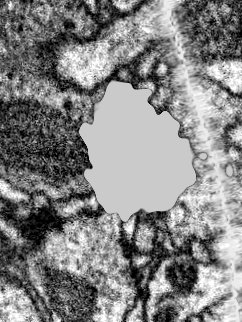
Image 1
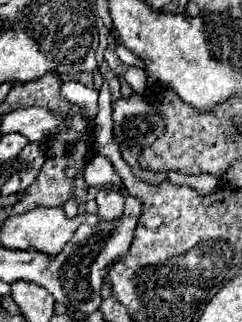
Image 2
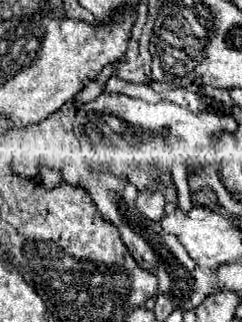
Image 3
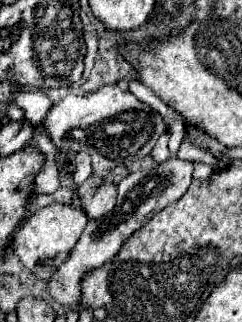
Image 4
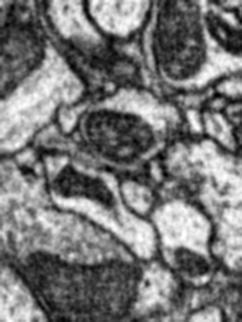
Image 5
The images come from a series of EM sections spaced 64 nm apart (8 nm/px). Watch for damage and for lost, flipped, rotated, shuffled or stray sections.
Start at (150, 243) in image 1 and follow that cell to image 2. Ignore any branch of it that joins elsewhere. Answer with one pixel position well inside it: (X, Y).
(110, 202)

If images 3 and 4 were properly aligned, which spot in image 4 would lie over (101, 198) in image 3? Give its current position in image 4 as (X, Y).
(148, 198)

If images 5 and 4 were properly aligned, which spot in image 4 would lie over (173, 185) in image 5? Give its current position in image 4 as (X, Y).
(68, 185)

